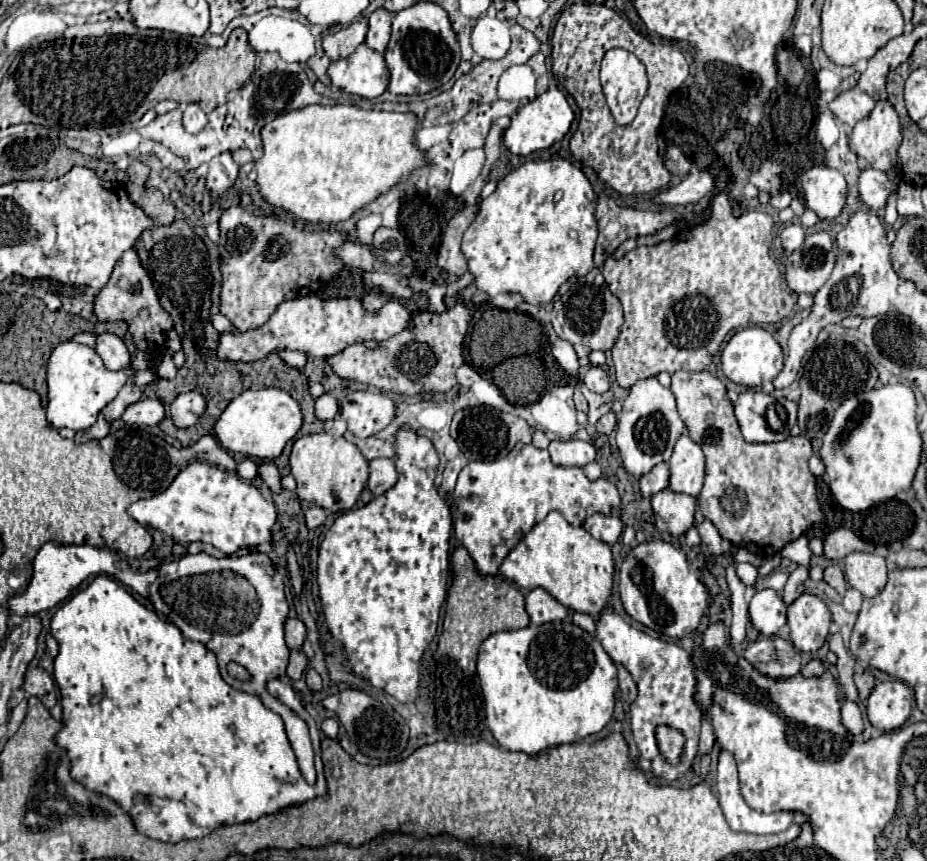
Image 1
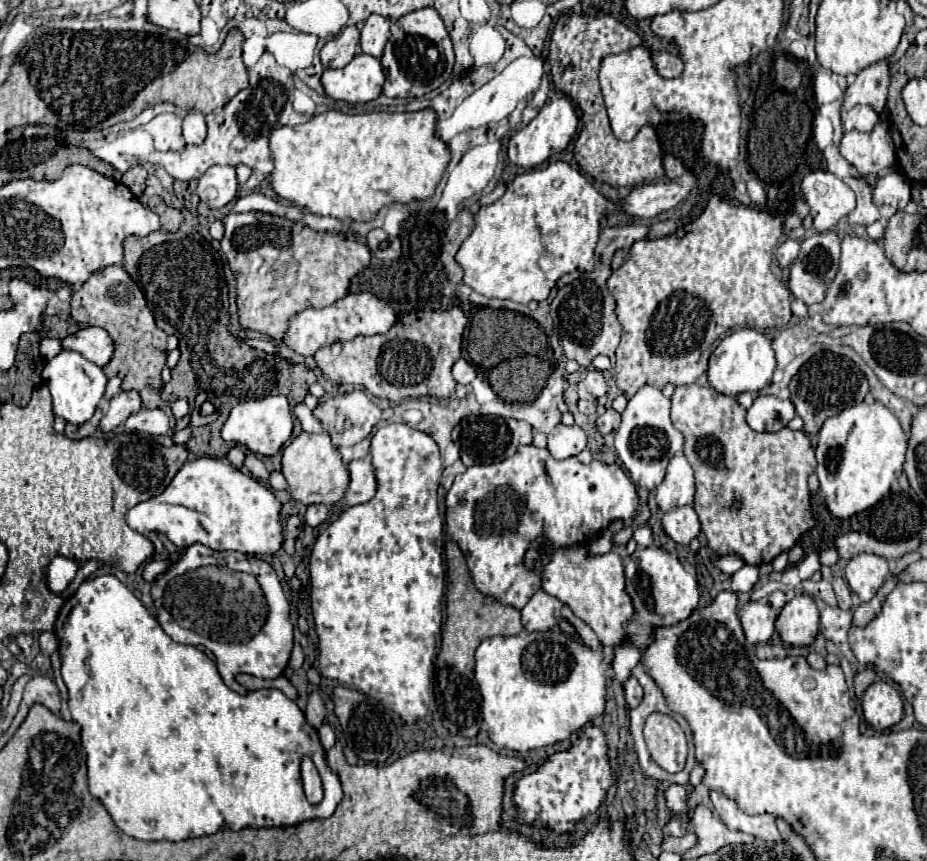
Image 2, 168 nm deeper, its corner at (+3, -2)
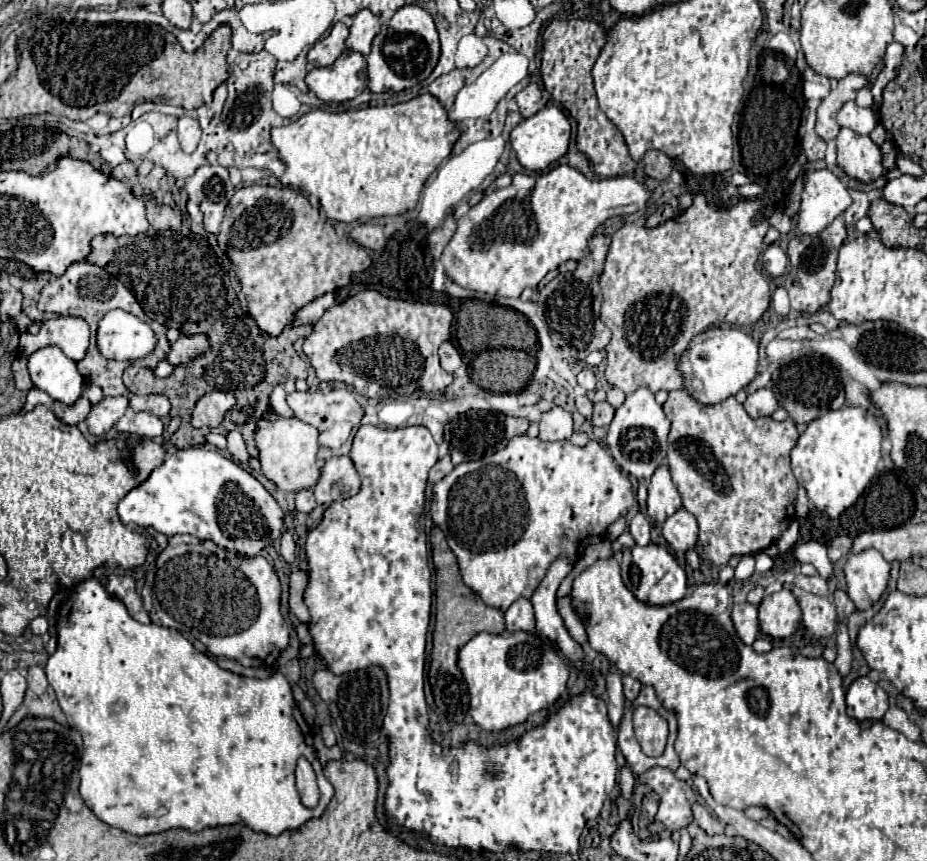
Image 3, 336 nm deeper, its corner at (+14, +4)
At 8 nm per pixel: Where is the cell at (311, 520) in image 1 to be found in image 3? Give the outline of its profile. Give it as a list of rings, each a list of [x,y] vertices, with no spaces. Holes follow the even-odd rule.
[[[304,489],[304,491],[298,491],[296,493],[296,509],[298,511],[310,513],[314,507],[316,507],[316,499],[314,499],[312,489]]]

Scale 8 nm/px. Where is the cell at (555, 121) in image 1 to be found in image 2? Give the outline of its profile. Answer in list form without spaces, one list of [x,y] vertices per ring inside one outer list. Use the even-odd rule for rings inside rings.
[[[551,97],[543,107],[541,111],[537,113],[535,119],[531,119],[525,127],[521,127],[519,131],[513,133],[513,137],[509,139],[509,145],[507,145],[507,155],[509,155],[509,161],[519,165],[519,167],[525,167],[525,169],[531,169],[531,167],[537,167],[539,163],[543,163],[549,155],[553,153],[559,153],[563,151],[571,137],[575,135],[575,129],[577,129],[577,113],[571,105],[571,101],[567,97]]]

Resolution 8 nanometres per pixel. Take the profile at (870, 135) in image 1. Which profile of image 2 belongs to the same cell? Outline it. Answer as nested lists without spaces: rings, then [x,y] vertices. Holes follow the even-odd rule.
[[[879,121],[869,133],[849,131],[841,139],[841,155],[861,173],[877,173],[891,169],[895,163],[895,145],[885,121]]]

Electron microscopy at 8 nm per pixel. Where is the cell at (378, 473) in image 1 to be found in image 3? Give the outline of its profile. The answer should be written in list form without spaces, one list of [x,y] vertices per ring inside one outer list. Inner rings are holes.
[[[332,457],[320,469],[320,479],[314,487],[318,503],[334,503],[348,499],[360,491],[360,477],[350,457]]]

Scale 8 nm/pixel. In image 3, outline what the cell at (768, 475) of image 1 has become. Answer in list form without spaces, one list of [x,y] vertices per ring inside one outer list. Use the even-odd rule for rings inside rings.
[[[684,389],[670,391],[668,401],[664,403],[664,415],[668,415],[672,425],[668,435],[668,467],[682,497],[682,507],[698,521],[698,541],[704,559],[716,567],[724,567],[732,555],[750,555],[774,545],[792,521],[788,507],[794,507],[798,491],[798,481],[790,469],[790,451],[798,439],[796,423],[792,419],[774,421],[772,417],[752,419],[734,397],[704,407]]]

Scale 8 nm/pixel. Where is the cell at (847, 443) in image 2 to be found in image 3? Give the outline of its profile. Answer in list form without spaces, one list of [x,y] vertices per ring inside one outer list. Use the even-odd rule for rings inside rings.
[[[846,405],[838,411],[828,411],[814,419],[806,431],[798,437],[792,453],[792,473],[798,483],[806,489],[808,499],[816,509],[824,511],[828,517],[838,519],[878,473],[882,445],[882,429],[874,415],[866,409]]]

